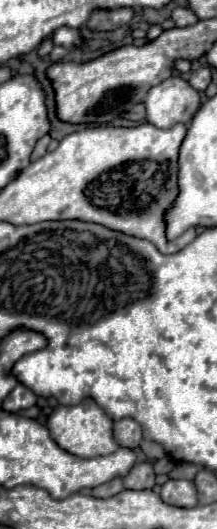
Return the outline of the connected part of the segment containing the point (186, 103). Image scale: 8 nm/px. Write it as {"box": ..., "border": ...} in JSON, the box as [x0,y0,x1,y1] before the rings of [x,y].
{"box":[145,75,199,129],"border":[[[173,75],[163,83],[151,87],[145,97],[147,121],[161,129],[175,125],[175,121],[189,123],[199,105],[199,93],[179,75]]]}

